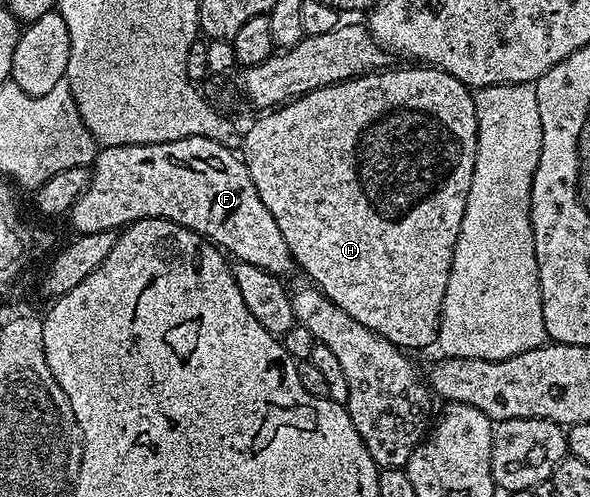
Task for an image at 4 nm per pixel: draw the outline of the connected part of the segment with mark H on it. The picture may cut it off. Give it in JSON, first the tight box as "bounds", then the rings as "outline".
{"bounds":[240,65,476,347],"outline":[[[410,65],[383,69],[369,75],[360,75],[324,89],[309,91],[299,99],[291,99],[280,107],[267,110],[247,131],[240,148],[241,154],[248,160],[250,176],[260,193],[260,201],[276,217],[284,241],[292,253],[295,264],[306,270],[311,284],[333,303],[340,305],[348,317],[360,321],[380,337],[395,343],[397,347],[431,347],[438,342],[438,326],[442,320],[442,302],[448,289],[448,273],[452,269],[452,257],[456,249],[456,237],[460,233],[460,221],[464,221],[464,209],[468,205],[468,193],[472,185],[472,173],[476,165],[476,105],[471,88],[462,84],[446,71],[429,65]]]}

